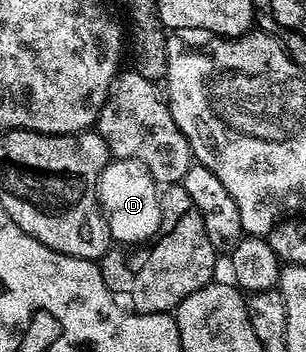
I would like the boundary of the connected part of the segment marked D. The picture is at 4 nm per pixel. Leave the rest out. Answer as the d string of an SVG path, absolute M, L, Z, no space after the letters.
M111 160L100 173L97 197L117 244L143 244L155 236L161 221L161 196L156 181L146 167L134 160Z

